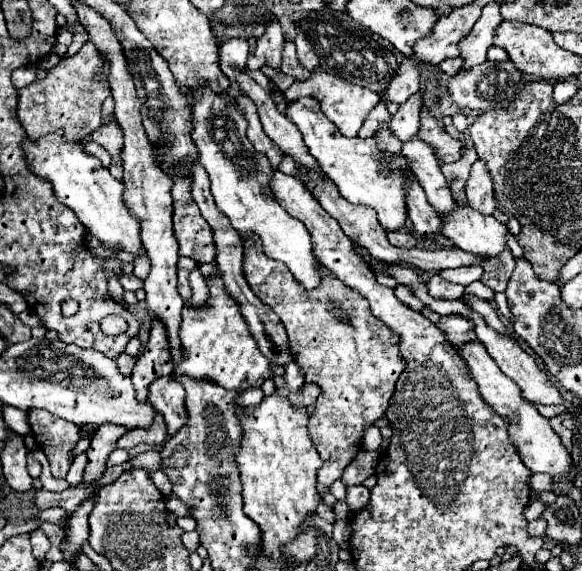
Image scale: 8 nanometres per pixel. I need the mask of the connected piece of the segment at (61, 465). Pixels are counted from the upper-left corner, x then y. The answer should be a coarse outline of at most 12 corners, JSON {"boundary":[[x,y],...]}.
{"boundary":[[41,409],[29,411],[39,449],[53,477],[65,479],[79,427]]}

